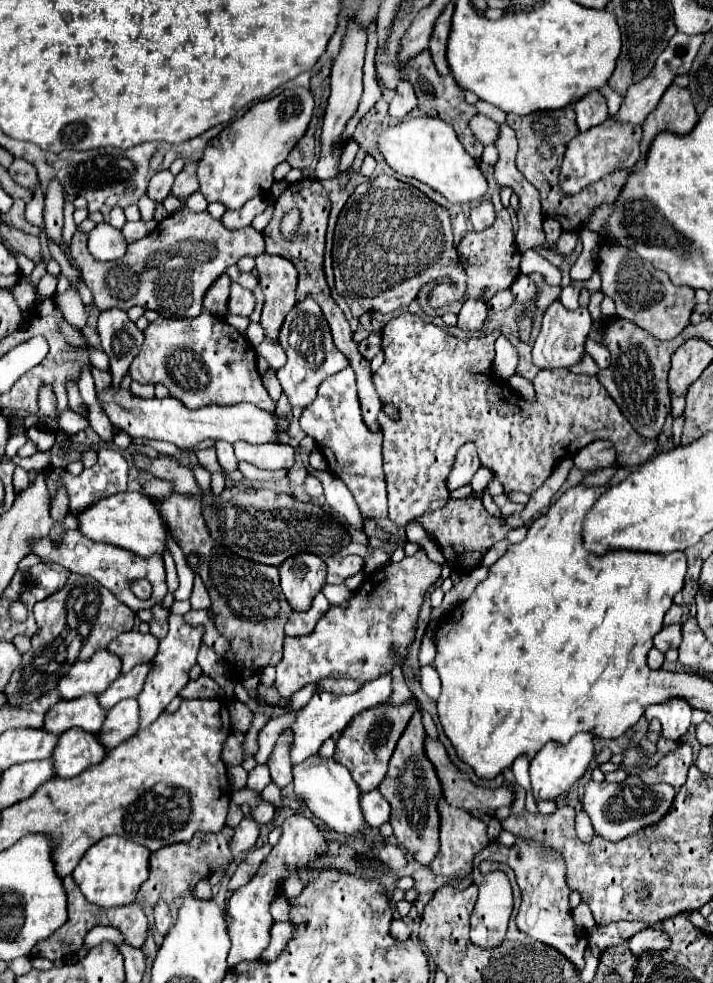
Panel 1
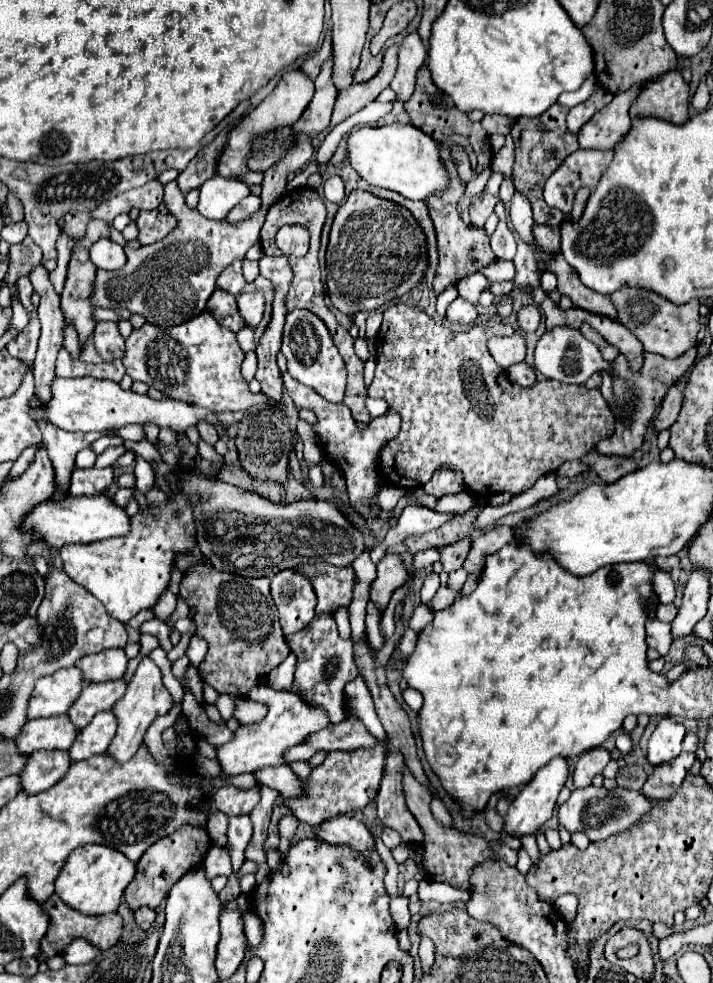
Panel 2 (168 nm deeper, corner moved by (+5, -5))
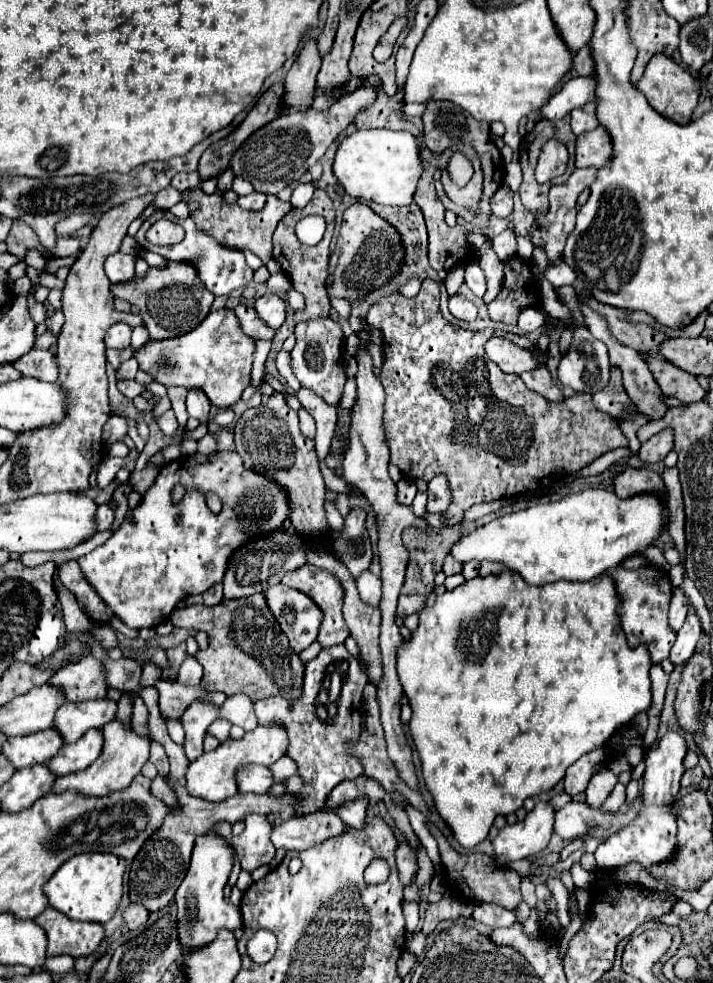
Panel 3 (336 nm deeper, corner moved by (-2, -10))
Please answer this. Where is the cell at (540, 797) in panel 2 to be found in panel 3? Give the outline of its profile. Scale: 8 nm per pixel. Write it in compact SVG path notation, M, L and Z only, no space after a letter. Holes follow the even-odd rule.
M539 802L523 822L501 828L497 838L493 838L495 866L507 868L515 860L541 854L553 834L553 812L549 802Z

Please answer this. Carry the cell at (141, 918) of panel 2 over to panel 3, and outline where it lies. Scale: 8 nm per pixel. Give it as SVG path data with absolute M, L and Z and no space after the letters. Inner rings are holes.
M129 904L123 912L123 922L129 930L135 930L135 928L147 924L147 918L149 918L149 912L139 904Z

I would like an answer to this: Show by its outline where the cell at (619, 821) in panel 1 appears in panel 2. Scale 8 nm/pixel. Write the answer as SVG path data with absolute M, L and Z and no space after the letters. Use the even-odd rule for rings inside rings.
M588 785L584 789L572 791L570 799L564 805L560 805L558 821L570 833L582 831L588 835L590 841L606 841L612 835L624 833L630 825L636 825L636 821L640 821L640 817L646 815L650 809L652 809L652 799L648 799L642 791L630 791L624 787L604 789Z

